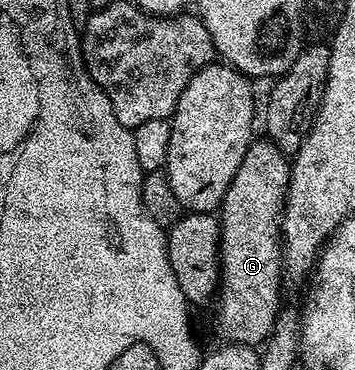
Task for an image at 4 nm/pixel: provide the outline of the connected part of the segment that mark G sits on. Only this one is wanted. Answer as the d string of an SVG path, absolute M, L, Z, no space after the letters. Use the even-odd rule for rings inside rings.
M255 138L244 161L240 161L240 169L236 169L236 177L232 177L220 208L220 290L216 295L218 331L226 338L223 340L234 345L257 348L265 344L274 331L274 322L284 303L282 212L286 210L286 190L290 187L290 164L291 160L269 138Z

